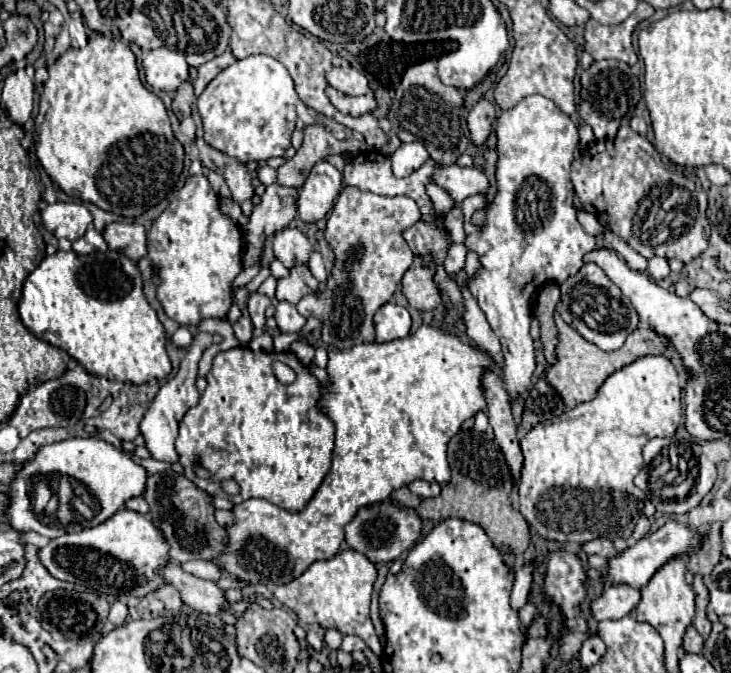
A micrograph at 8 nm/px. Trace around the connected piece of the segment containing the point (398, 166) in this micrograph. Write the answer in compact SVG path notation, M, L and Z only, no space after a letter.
M410 142L402 144L394 154L392 154L392 172L400 176L408 176L414 170L418 170L424 162L430 160L430 154L426 152L422 142Z

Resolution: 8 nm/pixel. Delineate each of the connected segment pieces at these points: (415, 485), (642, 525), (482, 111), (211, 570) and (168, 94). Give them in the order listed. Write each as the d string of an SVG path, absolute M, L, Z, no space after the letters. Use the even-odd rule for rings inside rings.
M412 480L408 484L408 488L418 494L420 498L430 498L430 496L438 496L440 494L440 486L436 482L426 482L426 480Z
M642 514L640 520L638 520L638 524L636 524L636 528L634 528L634 532L632 532L632 536L630 536L630 542L636 542L638 538L644 538L644 536L648 534L648 530L650 530L650 522L648 522L648 518Z
M486 98L478 100L478 104L470 110L468 114L468 130L470 130L470 142L476 146L486 144L490 132L492 132L492 124L496 120L496 110L494 104L488 102Z
M190 560L190 562L182 564L182 568L188 570L190 574L196 574L198 578L212 580L212 582L216 582L220 578L220 574L222 574L220 568L210 560Z
M167 46L150 50L144 56L144 76L152 91L164 102L166 109L171 108L178 86L188 78L188 64L180 50Z

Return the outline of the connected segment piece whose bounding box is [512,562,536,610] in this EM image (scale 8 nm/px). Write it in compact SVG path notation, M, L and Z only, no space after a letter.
M532 562L532 566L522 566L516 572L516 582L514 582L514 590L512 590L512 608L520 610L526 604L526 596L530 592L534 570L536 570L536 562Z

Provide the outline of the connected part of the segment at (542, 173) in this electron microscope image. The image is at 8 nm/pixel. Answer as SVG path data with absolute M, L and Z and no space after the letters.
M534 94L520 100L514 108L504 110L496 122L498 136L498 196L490 204L484 228L466 236L466 248L474 250L480 256L482 268L468 282L468 290L478 300L488 322L492 324L494 334L502 342L506 366L504 366L504 386L510 396L526 394L532 386L532 374L536 368L534 360L534 342L530 336L532 322L532 298L540 284L554 280L558 284L566 282L572 274L582 268L582 258L588 250L598 246L596 238L586 234L580 222L576 220L574 210L574 188L570 182L570 164L574 160L574 150L578 146L578 126L570 116L562 114L552 100Z

